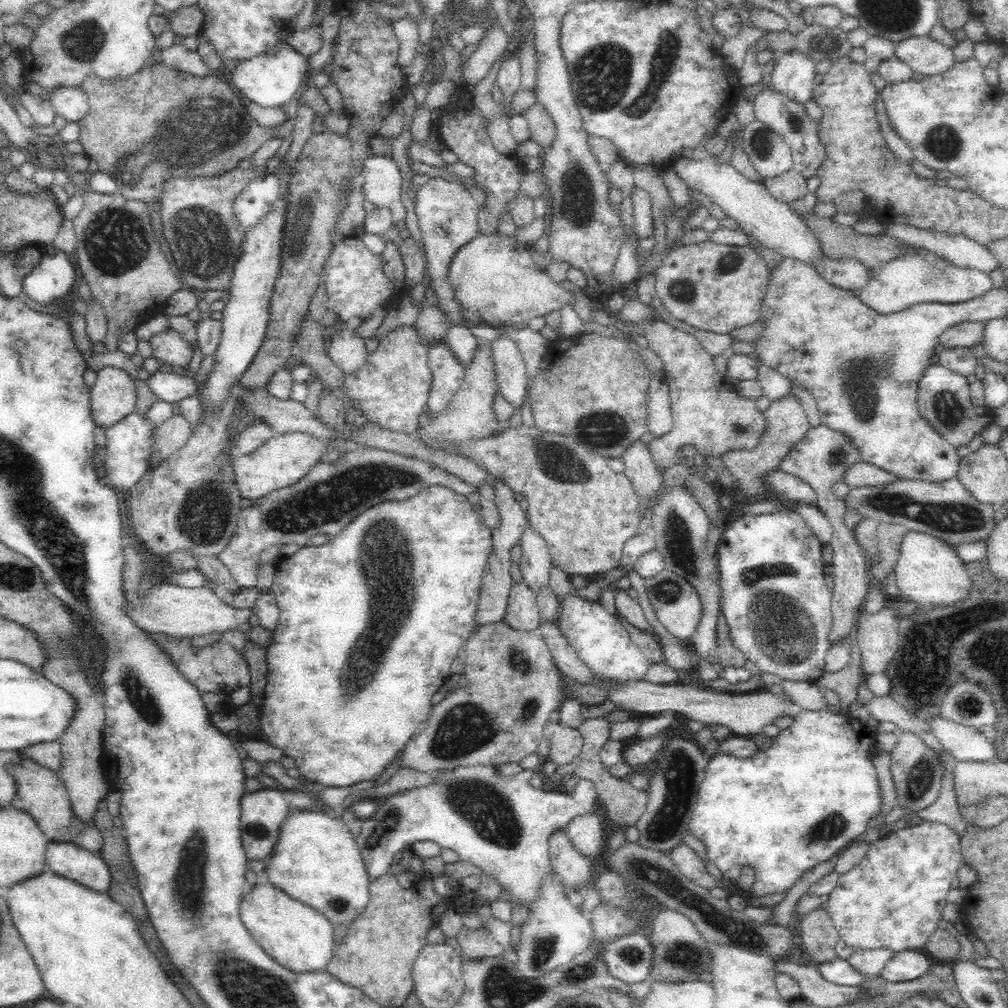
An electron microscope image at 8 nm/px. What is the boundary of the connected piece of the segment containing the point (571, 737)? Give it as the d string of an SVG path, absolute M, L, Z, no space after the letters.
M556 721L544 725L543 738L550 744L546 760L558 766L570 764L583 747L583 736L580 729L560 726Z

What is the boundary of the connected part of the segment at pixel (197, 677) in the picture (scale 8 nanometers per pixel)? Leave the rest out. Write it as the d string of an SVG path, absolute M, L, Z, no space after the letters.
M146 633L145 636L176 669L177 674L190 685L196 687L200 694L213 692L230 697L237 689L249 687L251 684L244 652L234 648L234 644L230 644L225 638L216 639L203 645L194 645L192 637L178 637L160 633Z

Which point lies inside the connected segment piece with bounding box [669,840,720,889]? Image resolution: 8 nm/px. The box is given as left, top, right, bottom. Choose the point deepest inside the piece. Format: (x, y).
(691, 865)

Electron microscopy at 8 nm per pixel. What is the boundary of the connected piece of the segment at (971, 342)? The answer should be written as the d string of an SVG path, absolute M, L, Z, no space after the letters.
M968 319L952 324L940 336L945 348L972 348L986 340L990 319Z

